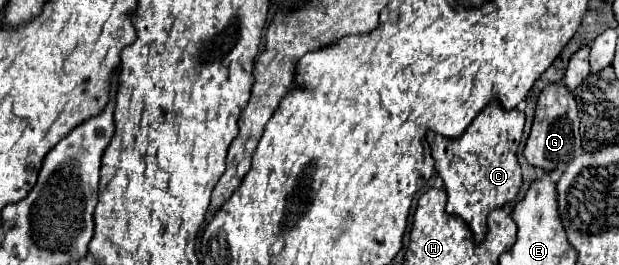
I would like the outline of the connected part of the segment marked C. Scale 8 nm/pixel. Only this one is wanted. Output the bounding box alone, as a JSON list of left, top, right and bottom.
[427,99,525,243]

